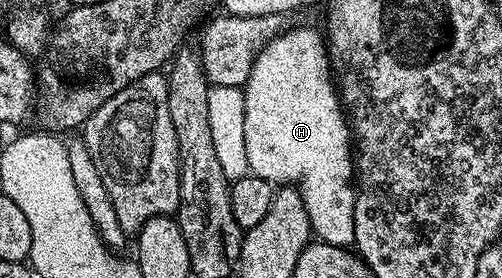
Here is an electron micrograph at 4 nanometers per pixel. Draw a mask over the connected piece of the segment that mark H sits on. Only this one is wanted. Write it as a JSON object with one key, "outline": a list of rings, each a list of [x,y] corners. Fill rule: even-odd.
{"outline":[[[296,27],[293,31],[277,34],[276,38],[263,47],[260,56],[254,61],[254,69],[248,82],[242,88],[244,92],[244,108],[246,109],[246,159],[251,174],[273,185],[295,185],[304,202],[310,221],[312,222],[312,234],[319,242],[329,243],[335,247],[351,248],[356,242],[354,237],[354,201],[356,200],[356,188],[354,186],[354,140],[352,128],[346,118],[346,112],[340,102],[340,92],[336,86],[332,61],[326,46],[326,39],[312,27]]]}

